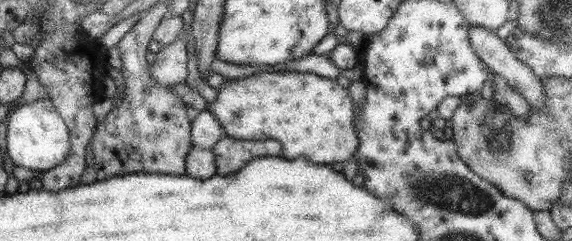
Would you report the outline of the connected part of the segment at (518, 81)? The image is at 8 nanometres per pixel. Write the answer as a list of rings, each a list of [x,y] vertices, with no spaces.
[[[469,25],[469,41],[470,46],[473,47],[474,54],[485,63],[489,72],[494,72],[499,77],[506,79],[508,85],[516,88],[516,91],[519,91],[519,94],[529,103],[532,112],[541,110],[545,106],[540,79],[534,76],[533,71],[525,63],[518,61],[514,57],[509,45],[503,39],[498,39],[494,30]]]

